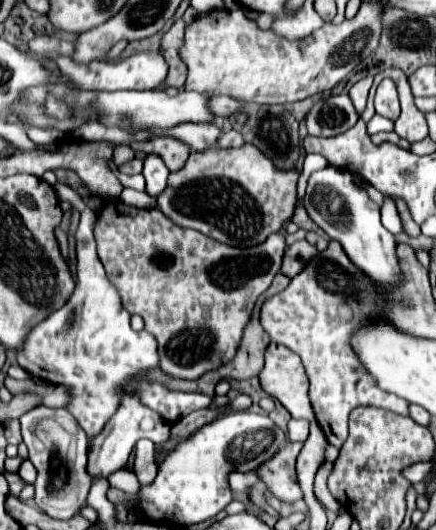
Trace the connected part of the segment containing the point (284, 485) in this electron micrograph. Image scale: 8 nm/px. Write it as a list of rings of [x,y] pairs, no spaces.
[[[288,442],[274,458],[270,458],[258,470],[260,480],[270,488],[274,496],[278,496],[284,502],[294,502],[302,498],[302,490],[298,482],[288,482],[288,478],[296,476],[294,462],[296,462],[298,452],[300,452],[300,446],[296,448],[292,442]]]

